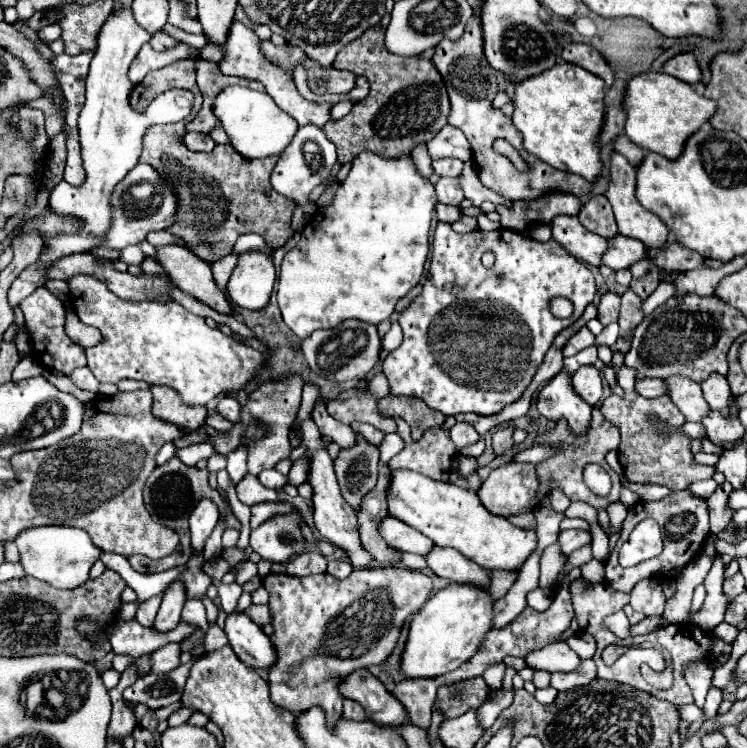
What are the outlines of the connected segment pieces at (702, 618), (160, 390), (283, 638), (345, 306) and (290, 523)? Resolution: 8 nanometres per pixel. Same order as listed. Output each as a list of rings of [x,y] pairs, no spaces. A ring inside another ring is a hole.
[[[716,556],[703,585],[706,590],[706,600],[700,612],[694,616],[694,626],[698,626],[704,632],[710,632],[724,620],[724,612],[730,604],[730,598],[722,592],[722,578],[724,576],[724,562],[720,556]]]
[[[152,385],[154,394],[154,414],[166,422],[178,424],[186,432],[196,432],[206,420],[206,406],[202,404],[184,404],[180,394],[168,386]]]
[[[386,566],[386,568],[362,568],[362,570],[354,570],[348,578],[344,580],[338,580],[330,574],[316,574],[316,576],[288,576],[288,574],[268,574],[262,578],[262,586],[268,590],[270,594],[270,610],[272,610],[272,626],[274,626],[274,634],[270,636],[272,644],[276,646],[276,652],[278,652],[278,662],[272,666],[270,670],[270,696],[272,696],[272,702],[284,710],[290,710],[294,714],[300,714],[300,712],[306,712],[308,708],[312,706],[320,706],[324,712],[326,712],[326,720],[328,720],[328,728],[334,728],[336,726],[336,720],[342,718],[342,696],[338,692],[338,682],[340,678],[348,676],[350,672],[354,670],[360,670],[360,668],[368,668],[368,666],[374,666],[374,664],[382,664],[390,652],[394,650],[396,646],[396,640],[400,636],[400,628],[404,624],[406,618],[410,618],[412,614],[416,614],[424,602],[430,598],[432,594],[432,578],[428,578],[426,574],[422,572],[410,572],[410,570],[404,570],[404,568],[392,568],[392,566]]]
[[[362,152],[362,154],[358,154],[352,160],[352,168],[350,168],[348,176],[344,178],[344,182],[338,186],[338,190],[334,194],[334,200],[330,202],[330,206],[326,206],[324,210],[318,210],[308,220],[308,224],[300,232],[300,238],[298,238],[296,246],[282,260],[276,298],[278,298],[278,306],[280,306],[280,312],[282,312],[282,318],[284,318],[286,326],[298,338],[304,340],[314,330],[318,330],[318,328],[336,328],[338,324],[342,324],[348,318],[358,318],[358,320],[370,322],[370,324],[380,324],[382,320],[390,318],[390,314],[394,312],[398,300],[402,296],[406,296],[420,282],[420,278],[422,278],[424,262],[426,262],[426,256],[428,256],[428,232],[430,232],[430,222],[432,222],[432,212],[434,212],[436,202],[438,202],[438,198],[436,198],[436,192],[434,192],[432,182],[426,180],[424,176],[420,176],[420,172],[416,170],[416,166],[412,162],[412,156],[400,156],[398,160],[386,160],[386,158],[376,156],[374,152]]]
[[[298,512],[280,514],[260,524],[250,534],[250,548],[270,562],[288,562],[292,556],[306,550],[304,536],[300,532]]]

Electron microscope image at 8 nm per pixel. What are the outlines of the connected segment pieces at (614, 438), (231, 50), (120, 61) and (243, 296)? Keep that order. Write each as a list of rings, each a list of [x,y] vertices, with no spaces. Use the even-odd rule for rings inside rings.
[[[594,406],[594,410],[592,410],[592,426],[590,426],[590,430],[588,430],[586,436],[574,436],[574,434],[568,432],[568,428],[564,426],[564,422],[558,422],[554,430],[536,436],[534,446],[538,446],[538,444],[560,446],[562,450],[560,450],[558,454],[554,454],[554,456],[550,456],[550,458],[546,458],[546,460],[542,460],[542,462],[536,464],[536,474],[538,474],[538,480],[540,480],[540,488],[538,488],[538,492],[536,492],[536,500],[532,500],[532,508],[536,508],[536,506],[542,502],[542,498],[544,498],[548,492],[552,492],[552,490],[562,490],[572,502],[580,500],[580,502],[586,502],[586,504],[594,506],[596,510],[598,510],[598,508],[606,508],[606,506],[610,506],[612,502],[618,500],[618,496],[620,496],[620,480],[618,480],[618,476],[614,474],[614,470],[606,464],[606,454],[608,454],[612,448],[618,448],[618,444],[620,444],[620,430],[618,430],[612,422],[608,422],[608,420],[604,418],[604,414],[600,412],[600,406]],[[592,462],[604,466],[604,470],[610,474],[612,490],[610,490],[608,496],[596,496],[596,494],[584,484],[584,480],[582,480],[584,466],[586,466],[586,464],[592,464]]]
[[[234,22],[232,24],[232,30],[228,34],[228,40],[226,44],[222,46],[224,50],[224,60],[220,64],[220,70],[222,74],[228,74],[228,76],[242,76],[242,78],[248,78],[248,80],[258,80],[264,84],[266,92],[274,98],[274,102],[284,110],[288,112],[290,116],[294,116],[294,120],[304,126],[304,124],[316,124],[316,126],[324,126],[332,116],[330,116],[330,108],[332,104],[328,102],[310,102],[306,98],[300,96],[300,92],[296,90],[296,84],[294,84],[294,78],[284,72],[280,66],[272,64],[264,52],[260,50],[260,38],[250,30],[246,28],[244,24],[240,22]]]
[[[114,8],[110,12],[110,18],[104,22],[100,34],[98,34],[98,46],[92,58],[92,66],[86,78],[86,104],[80,112],[78,130],[80,130],[80,146],[82,146],[82,164],[86,172],[86,180],[80,186],[70,186],[64,180],[52,190],[50,194],[50,208],[58,216],[70,216],[80,220],[80,226],[74,234],[58,232],[56,236],[50,236],[44,242],[42,256],[36,260],[36,264],[22,270],[22,274],[14,280],[14,284],[8,290],[8,302],[10,306],[20,304],[22,298],[30,296],[38,286],[44,286],[46,270],[60,258],[80,252],[92,252],[100,246],[104,246],[104,238],[108,234],[108,228],[112,224],[112,208],[110,208],[110,196],[124,180],[124,176],[138,164],[140,152],[142,152],[142,138],[146,130],[154,124],[170,124],[180,122],[190,114],[192,108],[192,92],[188,90],[168,90],[157,96],[144,112],[136,112],[130,108],[128,102],[128,68],[130,62],[136,58],[140,48],[150,40],[152,36],[140,28],[132,16],[130,8]]]
[[[246,250],[240,254],[238,264],[228,282],[228,296],[234,304],[260,310],[268,304],[276,280],[276,270],[270,254]]]

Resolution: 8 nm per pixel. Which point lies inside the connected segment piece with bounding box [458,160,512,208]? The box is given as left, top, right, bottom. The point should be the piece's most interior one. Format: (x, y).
(473, 190)

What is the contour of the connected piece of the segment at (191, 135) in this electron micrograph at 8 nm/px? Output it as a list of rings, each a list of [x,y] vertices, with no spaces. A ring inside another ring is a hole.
[[[188,132],[184,136],[184,144],[194,152],[212,152],[212,148],[216,146],[208,134],[198,134],[198,132]]]

